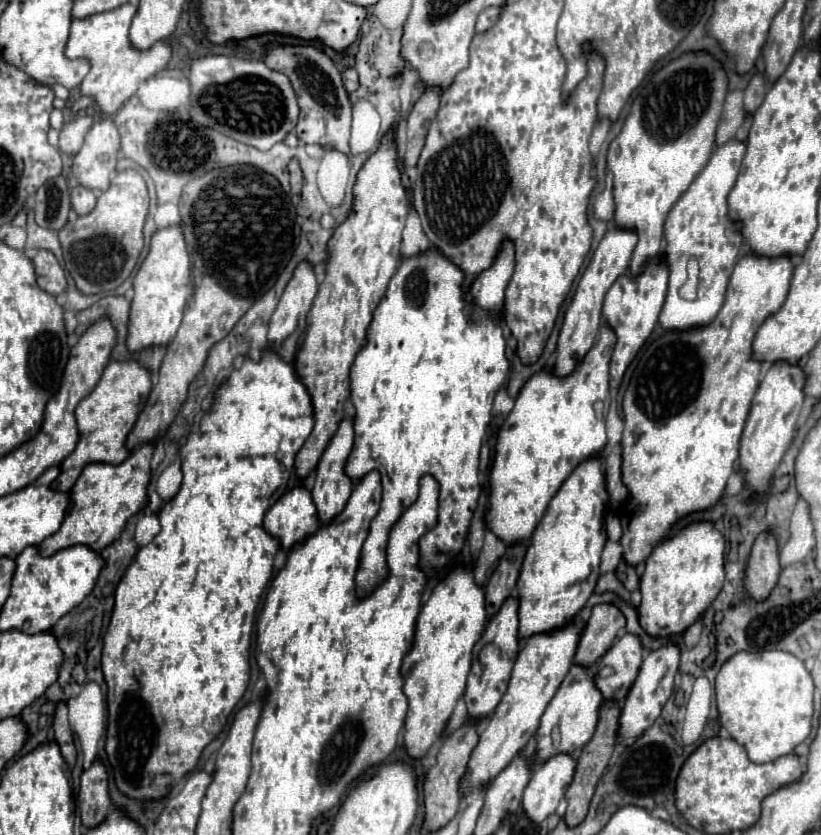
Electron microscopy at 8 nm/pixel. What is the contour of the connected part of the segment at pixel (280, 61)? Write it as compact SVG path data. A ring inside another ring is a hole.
M277 42L265 44L263 60L271 70L277 70L291 80L291 86L297 94L297 102L301 108L297 122L297 138L305 144L313 142L321 146L333 146L343 154L349 154L351 102L347 98L343 78L333 60L321 48L315 46L291 46Z

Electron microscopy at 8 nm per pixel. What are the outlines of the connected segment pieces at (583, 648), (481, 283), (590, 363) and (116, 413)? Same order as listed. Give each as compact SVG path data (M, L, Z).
M613 604L595 606L591 618L587 620L587 628L581 634L575 654L575 664L585 664L585 666L595 664L595 660L611 648L621 628L625 628L625 616L617 606Z
M509 240L501 244L501 250L491 264L471 284L471 302L463 296L465 272L447 260L439 250L429 248L417 256L401 256L399 268L391 278L385 296L379 300L373 320L367 328L367 344L357 352L351 366L351 402L355 406L355 444L347 460L345 472L353 480L363 478L371 470L381 472L383 500L379 514L371 522L369 536L363 544L361 566L357 572L357 594L371 594L387 578L385 546L391 526L399 520L401 512L417 500L419 478L431 474L439 486L439 522L421 538L421 568L427 574L435 574L437 568L449 566L459 554L473 510L479 498L479 450L491 420L493 398L505 384L509 362L505 358L505 338L501 330L501 312L505 304L505 288L513 276L515 250Z
M603 324L597 344L585 354L585 358L575 366L575 370L569 376L559 378L549 370L541 370L541 372L535 372L523 384L515 400L515 408L511 410L511 414L507 416L507 420L499 430L497 454L491 468L491 510L487 512L487 524L503 542L513 544L513 542L521 542L521 538L529 540L539 520L543 518L549 500L555 496L555 492L565 482L565 478L573 472L573 468L585 458L591 458L603 452L607 444L605 416L611 404L609 360L611 360L613 346L615 346L615 334L607 324Z
M135 360L127 362L109 362L101 374L101 380L97 382L95 390L79 402L75 410L77 418L77 430L79 430L79 442L77 448L61 462L59 476L51 484L53 490L69 492L73 484L77 482L83 468L91 462L105 462L105 464L121 464L129 450L125 446L127 434L131 432L141 408L147 402L147 396L151 392L151 374L143 366L139 366Z

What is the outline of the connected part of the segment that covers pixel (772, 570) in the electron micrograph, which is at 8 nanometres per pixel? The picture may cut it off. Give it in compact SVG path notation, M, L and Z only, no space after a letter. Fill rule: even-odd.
M771 532L757 536L745 572L745 588L753 600L765 600L781 574L777 538Z

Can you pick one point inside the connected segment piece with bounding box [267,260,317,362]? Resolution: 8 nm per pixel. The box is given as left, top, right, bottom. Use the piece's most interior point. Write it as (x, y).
(286, 325)

